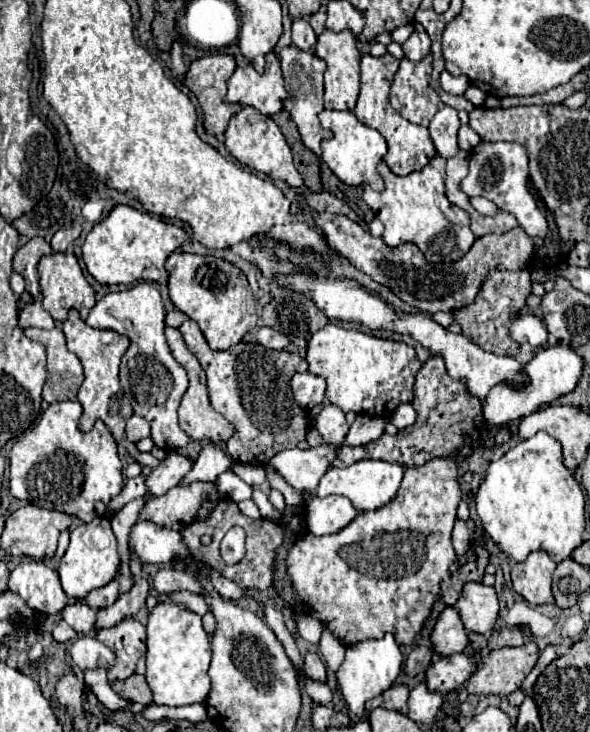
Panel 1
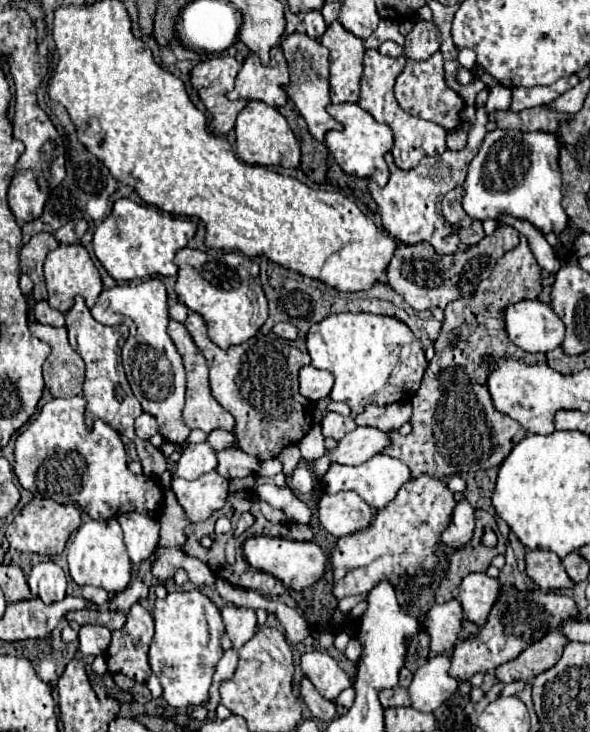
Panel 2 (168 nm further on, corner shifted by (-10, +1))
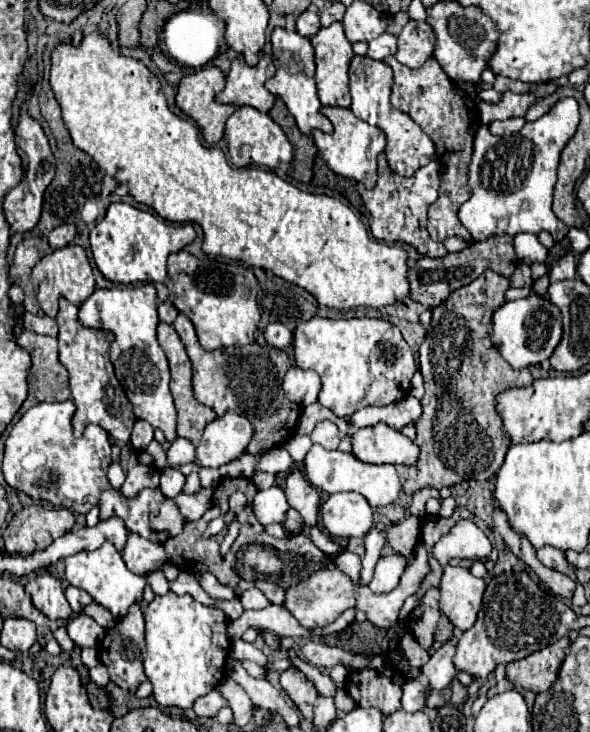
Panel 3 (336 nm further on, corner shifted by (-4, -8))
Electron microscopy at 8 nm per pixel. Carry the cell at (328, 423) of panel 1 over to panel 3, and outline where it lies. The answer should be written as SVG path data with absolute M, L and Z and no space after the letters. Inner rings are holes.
M320 421L314 431L310 433L310 439L318 445L322 445L324 449L338 449L338 443L342 439L336 423L332 421Z

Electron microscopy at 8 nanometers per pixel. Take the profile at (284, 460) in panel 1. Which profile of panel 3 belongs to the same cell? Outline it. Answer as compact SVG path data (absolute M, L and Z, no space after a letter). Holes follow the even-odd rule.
M388 425L364 427L352 437L352 455L362 463L404 463L414 465L418 461L420 449L404 437L400 431Z

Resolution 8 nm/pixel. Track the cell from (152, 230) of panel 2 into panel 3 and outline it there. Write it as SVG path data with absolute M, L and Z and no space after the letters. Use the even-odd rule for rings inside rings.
M112 203L100 223L90 231L90 249L96 267L100 273L112 281L122 285L134 283L162 283L168 277L166 259L170 253L182 251L196 237L192 225L174 225L158 221L152 213L140 211L126 203Z

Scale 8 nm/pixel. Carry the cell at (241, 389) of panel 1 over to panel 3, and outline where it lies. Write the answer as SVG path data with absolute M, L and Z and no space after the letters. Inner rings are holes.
M182 313L174 321L174 329L180 335L192 361L194 397L202 405L212 407L218 415L224 415L224 411L236 411L236 415L244 415L246 419L250 419L254 427L254 435L246 447L246 453L256 455L262 451L270 451L292 439L302 409L298 403L292 403L284 395L282 381L286 371L294 367L294 363L282 349L270 345L260 347L258 343L252 343L246 347L206 351L196 339L192 321Z

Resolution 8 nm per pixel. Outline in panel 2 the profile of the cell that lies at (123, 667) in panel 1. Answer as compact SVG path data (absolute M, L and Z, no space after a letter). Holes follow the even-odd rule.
M136 602L126 616L126 624L112 632L112 642L106 650L108 672L122 672L136 682L146 682L152 674L148 664L148 646L152 636L154 618L140 602Z

